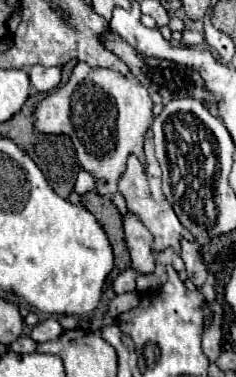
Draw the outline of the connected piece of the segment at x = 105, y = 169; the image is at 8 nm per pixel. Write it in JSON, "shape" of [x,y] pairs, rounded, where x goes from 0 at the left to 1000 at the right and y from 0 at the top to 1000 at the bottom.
{"shape":[[[335,164],[292,207],[292,218],[258,233],[233,233],[208,244],[199,260],[182,260],[148,281],[148,345],[182,355],[275,355],[301,366],[318,398],[326,398],[326,424],[360,456],[377,456],[403,477],[403,509],[428,520],[470,525],[496,509],[504,472],[530,456],[538,419],[572,408],[589,424],[614,424],[606,408],[606,366],[614,350],[631,345],[648,324],[648,271],[631,260],[623,233],[589,223],[572,207],[530,207],[521,196],[462,186],[462,180],[386,180],[352,164]]]}

